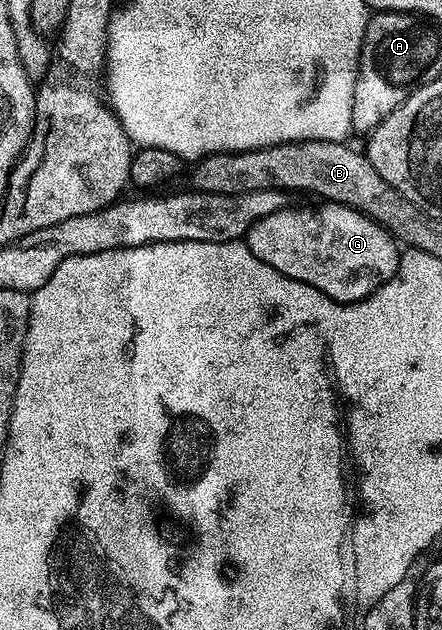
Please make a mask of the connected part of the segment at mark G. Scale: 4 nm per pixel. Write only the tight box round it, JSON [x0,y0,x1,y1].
[244,203,400,304]

